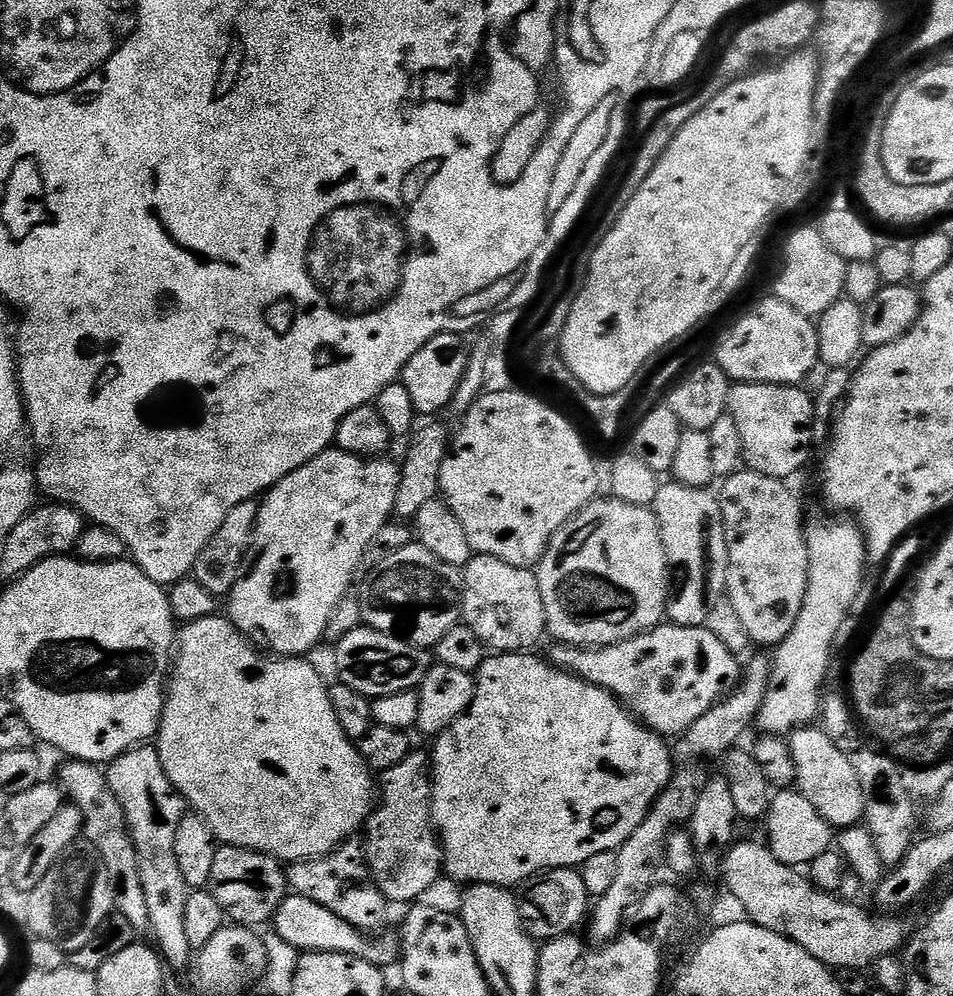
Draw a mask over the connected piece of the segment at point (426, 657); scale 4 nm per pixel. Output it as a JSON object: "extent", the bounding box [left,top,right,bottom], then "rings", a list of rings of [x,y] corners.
{"extent":[335,626,434,698],"rings":[[[367,626],[356,628],[335,645],[336,672],[339,683],[358,690],[363,696],[375,698],[419,689],[422,678],[432,669],[434,656],[429,649],[415,648],[396,636],[375,632]]]}

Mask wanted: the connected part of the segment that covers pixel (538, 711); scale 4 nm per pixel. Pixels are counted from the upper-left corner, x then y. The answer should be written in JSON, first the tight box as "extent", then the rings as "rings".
{"extent":[430,652,674,889],"rings":[[[505,652],[489,655],[476,676],[476,693],[468,712],[459,716],[442,735],[435,737],[433,744],[436,745],[430,748],[432,822],[436,826],[440,845],[444,847],[443,875],[457,880],[460,886],[493,884],[515,889],[540,872],[549,872],[552,868],[579,869],[587,860],[594,858],[594,854],[616,852],[624,845],[626,838],[630,838],[630,834],[642,826],[652,804],[660,797],[674,771],[673,749],[659,732],[641,724],[605,688],[594,686],[581,676],[573,676],[571,672],[553,666],[547,659],[539,660],[532,655],[536,654]]]}

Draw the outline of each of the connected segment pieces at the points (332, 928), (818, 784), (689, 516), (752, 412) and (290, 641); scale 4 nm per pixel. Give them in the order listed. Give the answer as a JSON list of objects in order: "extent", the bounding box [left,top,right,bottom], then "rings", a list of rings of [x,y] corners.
[{"extent":[274,894,400,966],"rings":[[[295,894],[284,897],[274,917],[274,931],[284,942],[295,948],[297,953],[305,952],[337,952],[362,958],[377,966],[395,965],[400,955],[400,942],[395,935],[368,935],[359,932],[350,922],[338,918],[338,914],[330,914],[326,906],[318,906],[318,902],[310,902],[310,898],[302,898]]]},{"extent":[787,726,864,829],"rings":[[[805,726],[796,729],[787,737],[792,761],[796,767],[795,787],[826,818],[833,829],[855,828],[864,819],[862,782],[854,774],[851,755],[839,748],[837,741],[820,726]]]},{"extent":[650,482,720,628],"rings":[[[679,482],[661,483],[654,502],[650,505],[662,534],[662,546],[666,550],[668,567],[674,573],[674,587],[668,598],[667,619],[683,628],[702,628],[708,620],[708,516],[720,515],[720,497],[711,487],[695,488]]]},{"extent":[727,384,818,481],"rings":[[[737,384],[728,395],[727,415],[734,418],[742,437],[744,464],[751,471],[787,481],[808,464],[812,419],[818,415],[813,397],[794,384]]]},{"extent":[226,446,400,658],"rings":[[[333,446],[326,449],[322,454],[318,454],[310,462],[298,466],[298,470],[286,474],[286,478],[282,478],[273,488],[264,493],[259,501],[260,509],[252,535],[250,559],[247,561],[242,575],[238,578],[234,590],[226,598],[226,604],[228,604],[227,619],[231,620],[234,627],[242,635],[248,637],[253,645],[260,646],[264,639],[268,639],[269,646],[273,648],[271,651],[277,657],[304,658],[309,655],[308,651],[316,643],[321,643],[324,640],[326,622],[330,622],[334,610],[340,605],[340,599],[353,587],[352,579],[355,578],[356,571],[359,570],[360,563],[364,560],[364,552],[366,556],[378,534],[378,530],[382,530],[382,526],[386,526],[393,519],[396,511],[396,495],[400,493],[400,464],[388,459],[355,456],[353,452],[344,452],[338,446]]]}]

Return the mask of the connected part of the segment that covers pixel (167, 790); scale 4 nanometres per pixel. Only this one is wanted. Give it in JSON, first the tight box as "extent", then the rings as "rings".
{"extent":[107,746,194,969],"rings":[[[154,746],[132,748],[107,765],[110,790],[118,798],[128,823],[128,833],[138,854],[138,874],[142,874],[142,890],[146,890],[146,911],[150,914],[150,936],[153,936],[165,965],[169,969],[184,968],[194,960],[194,949],[186,939],[186,898],[190,891],[174,858],[174,837],[178,822],[186,815],[186,801],[162,770],[162,758]]]}

